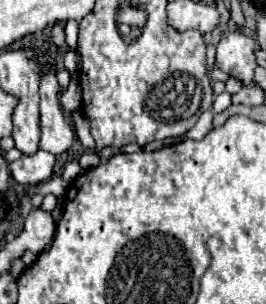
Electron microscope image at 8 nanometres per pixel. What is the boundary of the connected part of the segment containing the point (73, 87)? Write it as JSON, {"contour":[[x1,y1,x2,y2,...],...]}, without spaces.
{"contour":[[72,78,70,86,62,92,62,98,60,98,60,104,66,112,72,112,72,110,80,110,80,94,82,94,82,88,80,88,80,82,78,78]]}

